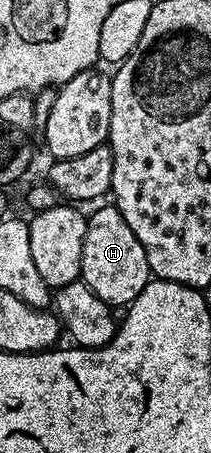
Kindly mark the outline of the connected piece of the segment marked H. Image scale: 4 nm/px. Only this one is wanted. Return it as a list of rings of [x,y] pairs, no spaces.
[[[99,205],[99,210],[94,215],[91,213],[86,220],[81,280],[86,282],[95,296],[106,302],[109,307],[126,308],[152,281],[148,256],[144,256],[144,244],[136,240],[136,232],[128,228],[128,220],[124,220],[117,206],[101,206]]]

